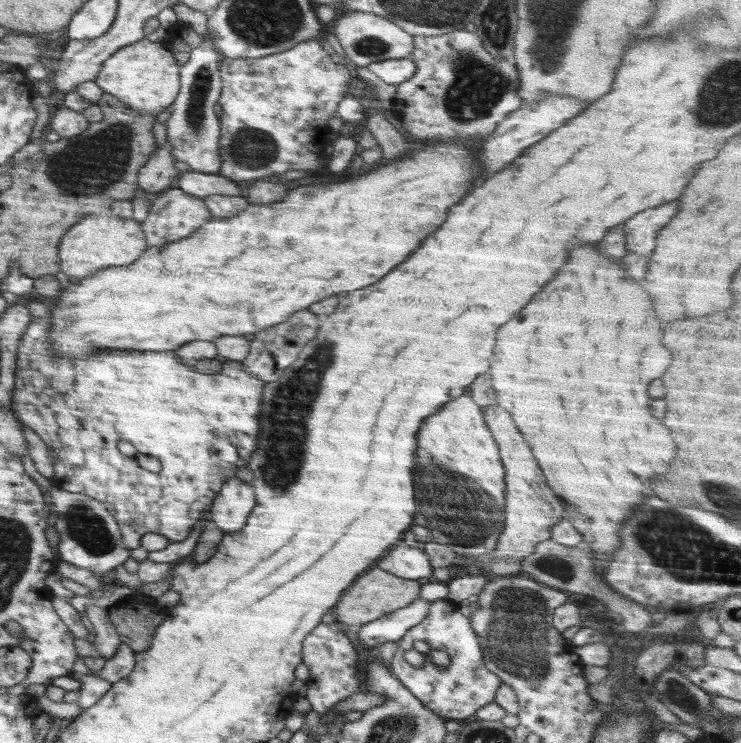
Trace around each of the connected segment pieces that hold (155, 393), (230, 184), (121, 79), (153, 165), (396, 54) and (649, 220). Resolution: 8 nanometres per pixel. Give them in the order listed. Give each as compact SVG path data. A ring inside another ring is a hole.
M40 301L26 306L32 318L18 348L11 400L20 420L58 456L58 460L52 462L56 476L49 479L50 485L68 492L84 493L104 503L118 523L124 547L140 548L140 538L148 532L160 534L170 543L186 540L194 524L204 520L205 525L210 520L208 511L222 484L235 476L258 448L266 382L250 371L244 372L240 361L230 359L223 361L220 374L206 376L182 364L173 352L108 352L84 358L82 362L86 364L72 364L78 360L52 364L58 360L50 358L48 352L49 310ZM124 440L132 442L136 452L156 456L162 470L156 472L156 476L144 476L146 470L138 466L134 456L118 452L118 442Z
M188 170L180 176L178 188L198 198L206 198L215 194L240 196L241 190L237 183L220 174L202 173Z
M144 38L120 48L106 59L94 82L132 110L158 115L171 106L179 93L181 66L172 54L163 44Z
M164 142L139 170L138 184L146 192L147 197L155 197L172 186L178 170L174 166L176 158L172 156L172 148Z
M343 11L342 14L346 14L346 16L336 18L336 24L331 24L330 30L338 37L352 67L368 67L370 64L382 62L382 60L411 56L411 52L414 50L414 36L390 20L360 11Z
M672 200L670 204L660 204L657 208L638 212L630 220L623 222L628 254L650 256L650 252L654 250L654 240L658 235L656 232L670 222L674 212L676 212L676 202Z

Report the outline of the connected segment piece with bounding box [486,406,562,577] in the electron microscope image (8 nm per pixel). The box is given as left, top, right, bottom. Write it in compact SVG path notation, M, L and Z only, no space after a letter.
M500 406L486 410L486 422L494 434L494 440L500 448L502 464L506 468L506 520L501 535L498 537L488 575L510 577L520 575L520 562L530 557L538 543L550 539L550 528L558 524L562 518L562 506L556 500L554 492L548 488L544 476L540 474L540 468L528 448L528 444L522 440L518 428L514 428L514 422L510 420L510 414L504 412Z

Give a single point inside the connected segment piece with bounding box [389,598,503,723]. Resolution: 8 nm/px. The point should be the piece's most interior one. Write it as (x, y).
(456, 692)

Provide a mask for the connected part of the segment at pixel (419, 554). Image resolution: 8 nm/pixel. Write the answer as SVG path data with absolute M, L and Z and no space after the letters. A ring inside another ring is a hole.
M402 541L377 562L382 570L406 580L418 580L433 574L428 556L423 550L405 545Z

